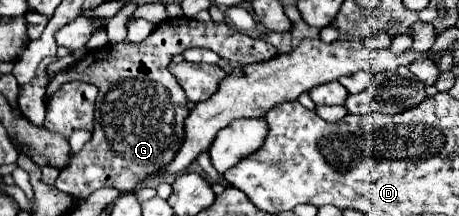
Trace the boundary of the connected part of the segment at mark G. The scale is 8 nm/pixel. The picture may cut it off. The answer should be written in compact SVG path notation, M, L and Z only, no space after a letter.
M189 17L165 19L139 45L123 41L99 51L89 51L73 65L73 69L59 71L47 87L47 97L69 79L79 79L99 87L95 103L97 131L93 131L93 139L71 159L69 167L59 173L55 181L59 191L81 199L99 187L135 191L149 175L159 173L167 163L171 163L171 157L175 157L175 151L183 145L183 123L189 109L185 91L179 87L175 77L167 73L167 65L173 55L191 47L213 49L219 57L241 65L263 63L277 55L273 45L263 39L251 39L227 23L199 23Z

